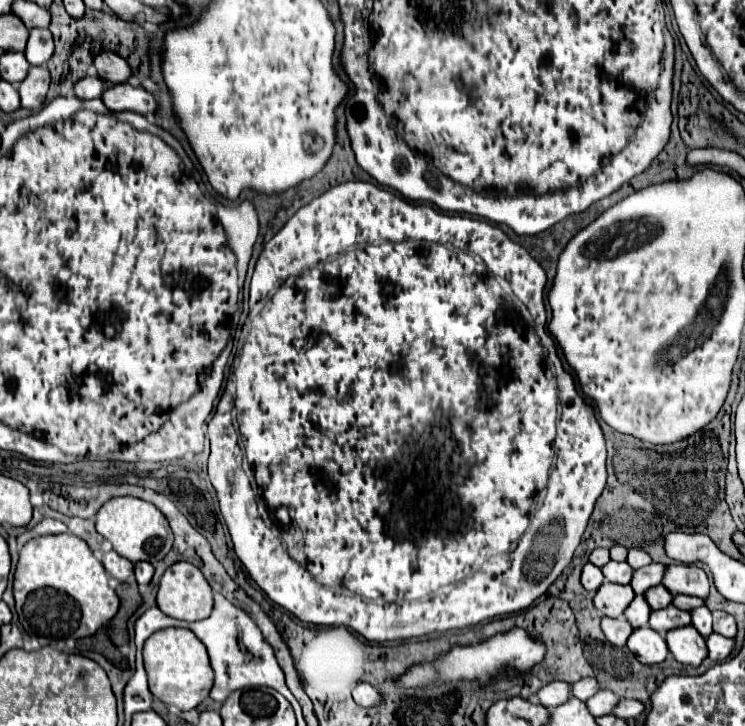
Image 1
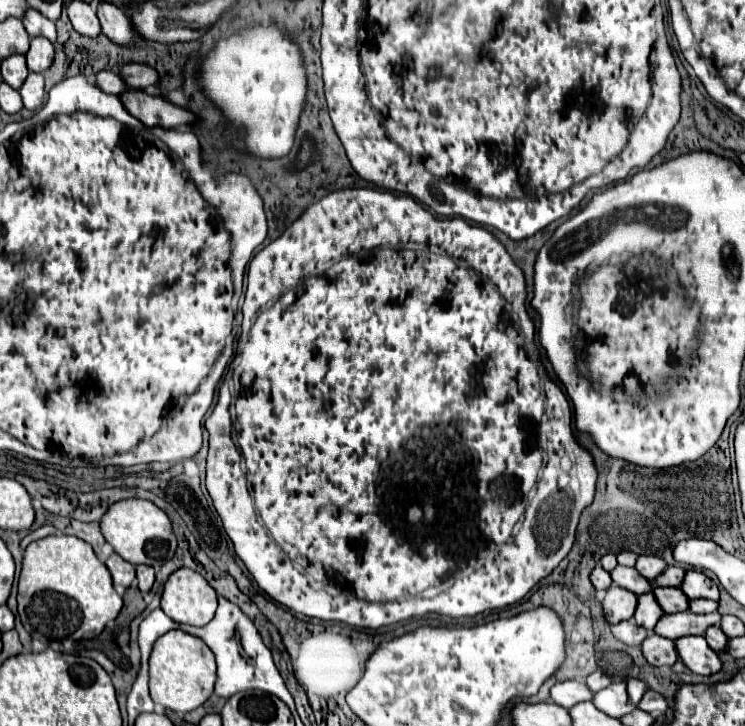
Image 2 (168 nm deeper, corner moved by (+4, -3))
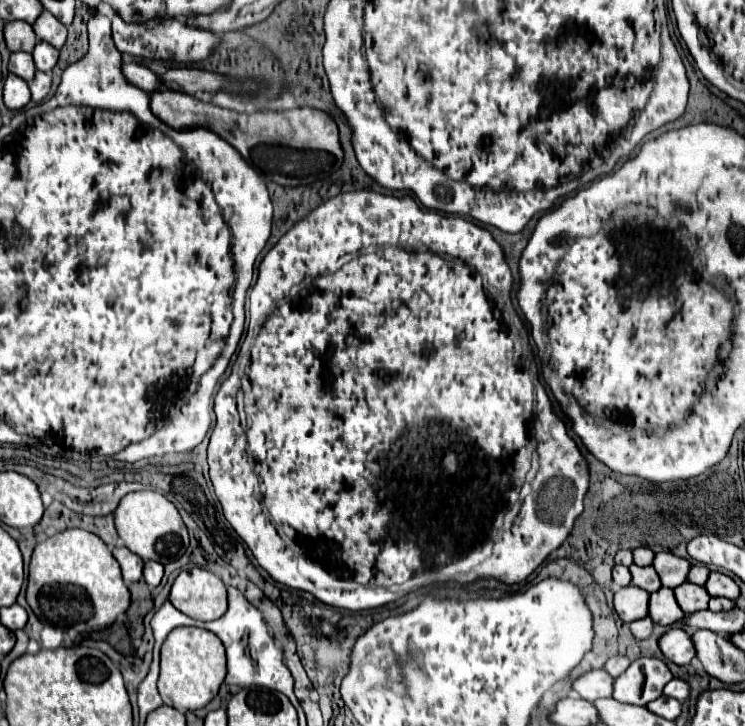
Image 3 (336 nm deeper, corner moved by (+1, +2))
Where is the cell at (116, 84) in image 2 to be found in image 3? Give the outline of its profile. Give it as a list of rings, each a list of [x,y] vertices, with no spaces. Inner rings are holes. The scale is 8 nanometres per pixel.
[[[124,63],[122,73],[128,83],[134,83],[142,91],[156,91],[162,87],[158,81],[158,75],[140,63]]]

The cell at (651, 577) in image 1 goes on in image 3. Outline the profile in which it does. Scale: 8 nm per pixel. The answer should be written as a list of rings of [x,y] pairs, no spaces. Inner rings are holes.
[[[694,563],[690,569],[688,569],[688,581],[690,583],[696,583],[696,585],[702,585],[706,581],[706,575],[710,573],[710,569],[706,565],[698,565]]]

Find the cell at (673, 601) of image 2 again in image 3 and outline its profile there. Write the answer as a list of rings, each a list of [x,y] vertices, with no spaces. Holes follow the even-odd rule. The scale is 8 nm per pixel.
[[[686,581],[686,583],[682,583],[674,589],[674,595],[676,595],[676,601],[678,601],[680,609],[686,611],[686,615],[690,615],[694,611],[700,611],[700,609],[708,609],[710,595],[700,585],[694,585],[694,583]]]

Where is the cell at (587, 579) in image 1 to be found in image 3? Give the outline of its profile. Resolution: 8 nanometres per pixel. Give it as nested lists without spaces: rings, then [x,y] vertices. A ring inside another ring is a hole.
[[[614,565],[614,569],[612,569],[612,581],[614,581],[618,587],[630,585],[630,571],[628,571],[628,567],[624,567],[624,565]]]

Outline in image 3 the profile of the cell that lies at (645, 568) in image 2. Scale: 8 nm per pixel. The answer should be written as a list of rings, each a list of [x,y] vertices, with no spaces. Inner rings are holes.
[[[662,551],[662,553],[654,555],[652,567],[656,569],[656,573],[662,581],[662,587],[674,589],[686,581],[686,571],[688,571],[690,563],[686,559],[680,559],[680,557],[668,553],[668,551]]]

